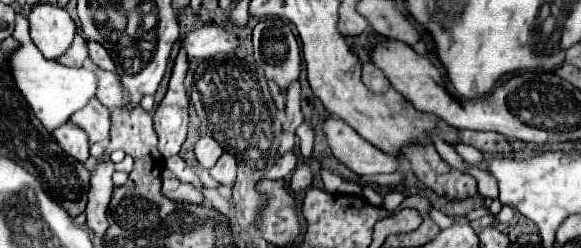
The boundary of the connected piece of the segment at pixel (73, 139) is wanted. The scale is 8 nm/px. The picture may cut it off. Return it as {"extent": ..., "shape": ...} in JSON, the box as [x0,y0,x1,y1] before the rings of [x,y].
{"extent":[52,121,90,161],"shape":[[[68,121],[68,123],[60,125],[56,131],[52,131],[52,135],[56,135],[56,141],[60,141],[60,147],[66,153],[70,153],[72,157],[76,157],[78,161],[86,161],[90,157],[88,135],[74,123]]]}

